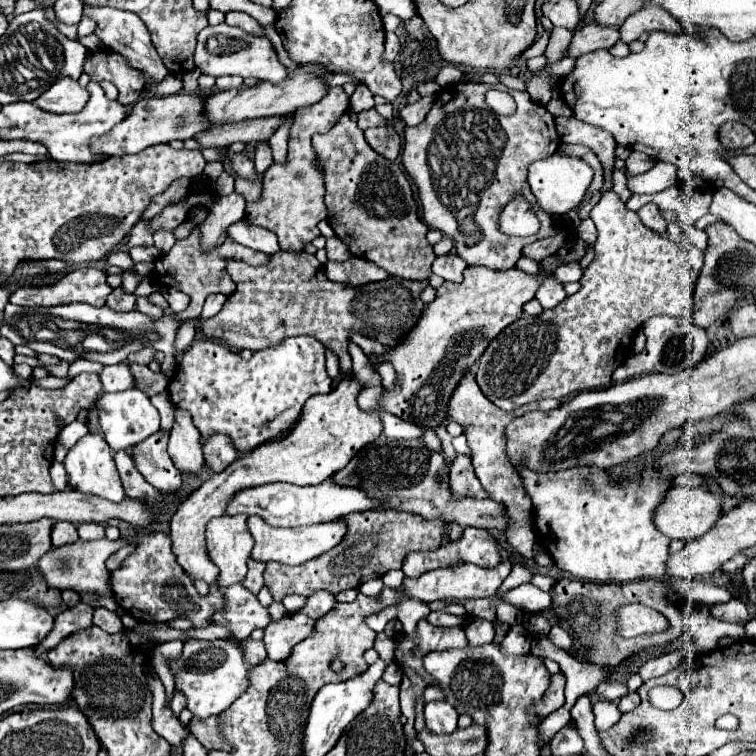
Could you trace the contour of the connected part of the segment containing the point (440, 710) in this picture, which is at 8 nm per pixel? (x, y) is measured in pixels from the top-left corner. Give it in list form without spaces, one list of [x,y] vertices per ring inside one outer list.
[[[429,701],[423,707],[425,725],[433,733],[453,733],[457,729],[457,711],[447,701]]]

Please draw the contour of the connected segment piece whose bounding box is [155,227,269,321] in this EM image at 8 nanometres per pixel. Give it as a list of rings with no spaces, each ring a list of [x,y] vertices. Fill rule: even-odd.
[[[195,227],[189,239],[177,241],[175,247],[167,255],[163,255],[163,257],[159,257],[155,261],[157,275],[163,275],[163,283],[169,285],[169,287],[177,287],[179,291],[183,291],[183,293],[187,293],[191,297],[191,305],[185,311],[177,313],[179,321],[199,319],[207,295],[223,293],[223,295],[229,297],[235,291],[235,283],[233,283],[233,279],[231,279],[231,275],[227,273],[227,267],[225,267],[227,259],[239,259],[239,261],[245,261],[247,265],[265,265],[269,261],[269,255],[265,255],[261,251],[253,251],[253,249],[243,247],[239,243],[233,243],[231,237],[227,237],[227,241],[221,247],[217,247],[217,249],[209,251],[209,253],[203,253],[199,249],[199,229]]]

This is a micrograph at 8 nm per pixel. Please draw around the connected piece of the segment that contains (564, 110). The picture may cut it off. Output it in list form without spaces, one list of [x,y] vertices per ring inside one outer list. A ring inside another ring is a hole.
[[[551,99],[547,105],[545,105],[555,117],[571,117],[571,109],[561,101],[561,99]]]

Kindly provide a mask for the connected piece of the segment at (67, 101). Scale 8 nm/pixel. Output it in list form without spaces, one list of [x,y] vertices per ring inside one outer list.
[[[61,79],[39,95],[33,105],[47,113],[77,113],[87,103],[87,89],[73,79]]]

